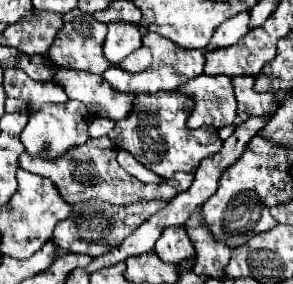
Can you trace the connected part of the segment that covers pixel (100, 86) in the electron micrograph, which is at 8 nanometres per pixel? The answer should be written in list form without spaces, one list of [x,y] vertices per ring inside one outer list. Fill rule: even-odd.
[[[59,69],[53,81],[59,81],[59,85],[63,85],[69,99],[77,99],[87,105],[87,109],[91,109],[91,115],[95,117],[119,121],[127,119],[133,111],[135,95],[115,93],[115,89],[111,89],[111,85],[107,85],[101,75]]]

